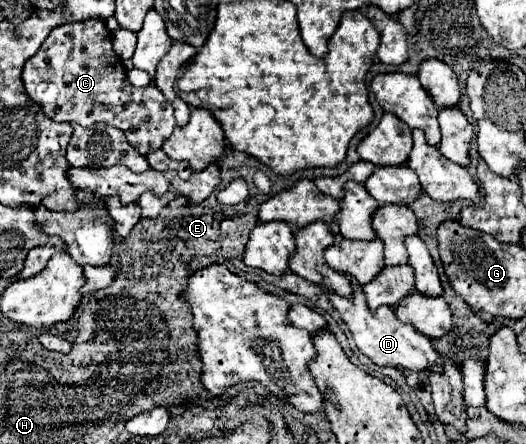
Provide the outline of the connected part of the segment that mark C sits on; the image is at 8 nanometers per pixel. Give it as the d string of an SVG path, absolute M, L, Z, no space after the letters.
M101 20L63 24L63 26L55 28L49 34L49 38L41 44L39 52L31 60L27 60L27 64L23 68L23 82L25 82L27 94L43 108L47 118L51 118L55 122L71 122L71 124L83 124L83 126L93 126L99 122L111 124L125 132L127 142L141 156L147 156L149 152L159 150L163 146L163 142L175 130L173 108L155 86L147 86L147 88L131 86L127 80L125 66L119 62L121 62L121 58L115 54L109 30Z

